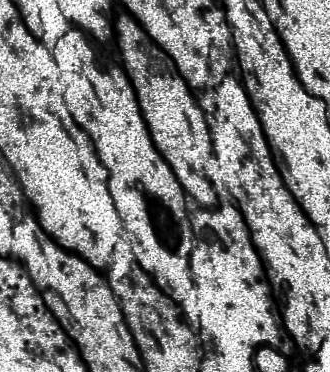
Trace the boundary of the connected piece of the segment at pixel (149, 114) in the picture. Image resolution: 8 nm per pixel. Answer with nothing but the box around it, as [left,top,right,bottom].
[115,5,217,207]

